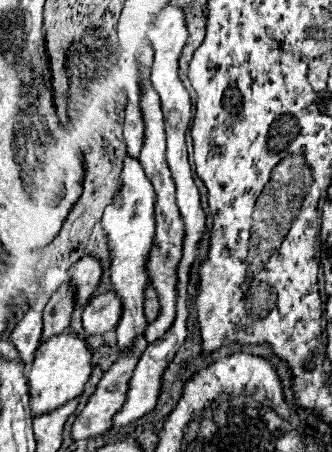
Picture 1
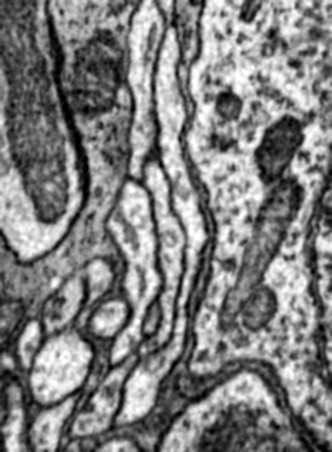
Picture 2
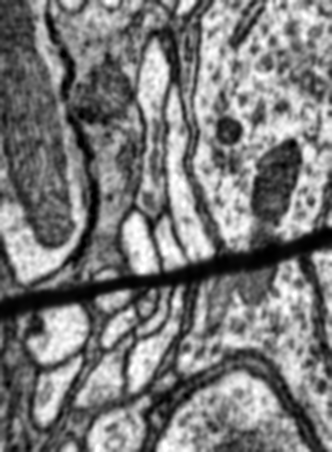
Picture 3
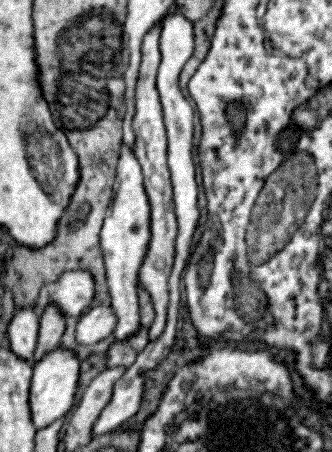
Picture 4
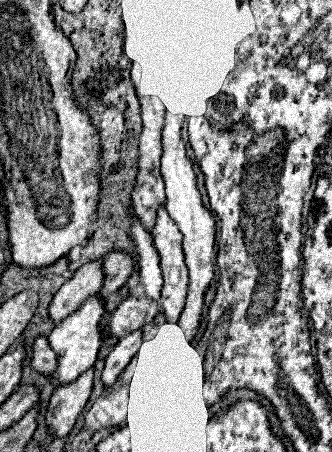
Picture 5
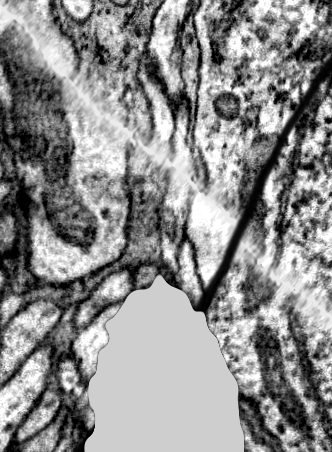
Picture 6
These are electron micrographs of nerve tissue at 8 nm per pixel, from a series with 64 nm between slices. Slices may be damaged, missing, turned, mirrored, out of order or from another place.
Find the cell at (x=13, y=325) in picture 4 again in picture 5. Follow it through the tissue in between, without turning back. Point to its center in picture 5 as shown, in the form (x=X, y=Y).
(x=44, y=361)

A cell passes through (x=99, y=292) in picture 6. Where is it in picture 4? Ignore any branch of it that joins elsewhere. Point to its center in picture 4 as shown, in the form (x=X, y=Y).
(x=52, y=325)

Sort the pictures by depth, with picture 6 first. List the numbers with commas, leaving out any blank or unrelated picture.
6, 5, 3, 2, 1, 4

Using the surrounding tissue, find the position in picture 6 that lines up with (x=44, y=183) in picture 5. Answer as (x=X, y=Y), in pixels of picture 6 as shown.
(x=56, y=192)

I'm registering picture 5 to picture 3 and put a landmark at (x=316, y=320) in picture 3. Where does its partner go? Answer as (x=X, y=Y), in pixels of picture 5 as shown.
(x=313, y=344)

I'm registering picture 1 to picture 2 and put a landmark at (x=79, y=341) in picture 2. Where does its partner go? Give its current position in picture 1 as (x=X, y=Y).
(x=82, y=336)

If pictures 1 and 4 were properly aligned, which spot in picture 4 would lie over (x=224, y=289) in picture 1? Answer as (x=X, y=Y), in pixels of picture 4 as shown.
(x=215, y=296)

